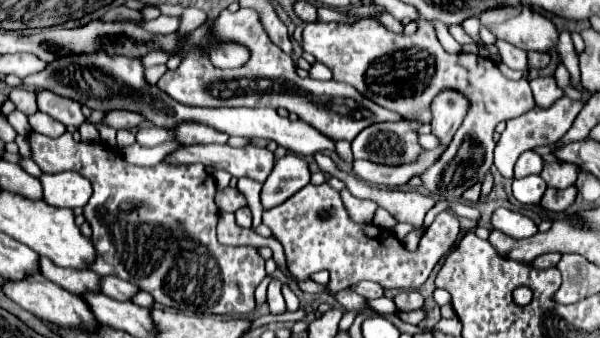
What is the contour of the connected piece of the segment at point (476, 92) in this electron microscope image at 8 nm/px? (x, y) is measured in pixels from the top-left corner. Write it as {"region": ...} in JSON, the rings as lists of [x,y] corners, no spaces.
{"region":[[[362,19],[352,25],[314,21],[308,23],[302,33],[302,47],[332,71],[334,81],[344,81],[380,107],[406,117],[430,119],[430,101],[444,87],[454,87],[466,93],[470,99],[470,113],[442,157],[420,177],[422,187],[430,195],[462,197],[468,187],[484,181],[492,167],[492,151],[496,145],[492,137],[494,127],[504,119],[528,113],[536,105],[526,79],[506,79],[494,63],[480,55],[446,53],[436,39],[434,27],[428,23],[424,23],[414,35],[398,35],[388,31],[376,19]]]}

